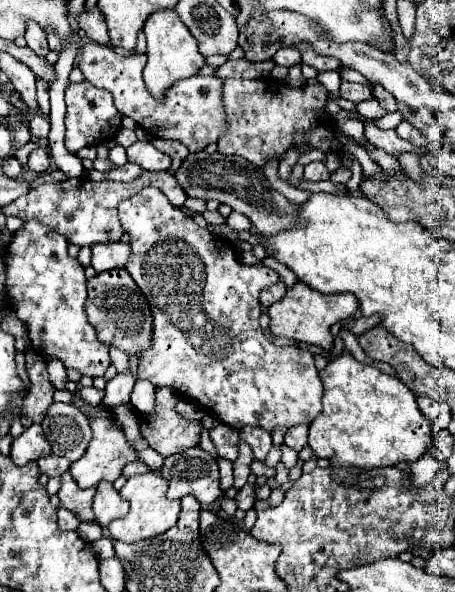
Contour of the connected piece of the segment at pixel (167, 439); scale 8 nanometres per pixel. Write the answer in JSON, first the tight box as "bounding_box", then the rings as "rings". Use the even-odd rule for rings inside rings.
{"bounding_box":[140,387,200,457],"rings":[[[156,387],[154,415],[142,417],[140,435],[150,449],[156,449],[162,457],[176,455],[184,449],[200,443],[200,421],[188,421],[176,411],[180,395],[176,389]]]}

